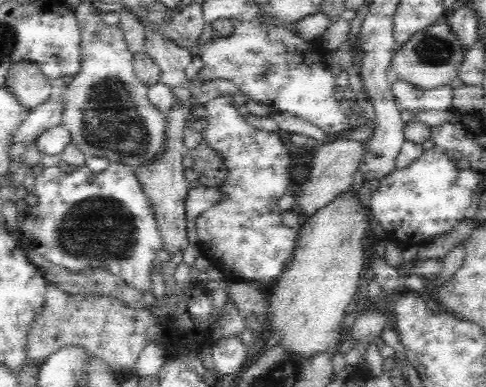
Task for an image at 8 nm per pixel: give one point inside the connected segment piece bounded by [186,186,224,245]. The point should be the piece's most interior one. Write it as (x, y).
(199, 199)

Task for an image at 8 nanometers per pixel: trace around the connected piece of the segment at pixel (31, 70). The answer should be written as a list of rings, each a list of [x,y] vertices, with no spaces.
[[[20,60],[10,67],[5,86],[13,92],[24,108],[30,110],[44,104],[56,92],[40,67],[26,60]]]

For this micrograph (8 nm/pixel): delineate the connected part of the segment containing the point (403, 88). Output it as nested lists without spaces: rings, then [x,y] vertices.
[[[393,79],[391,91],[395,105],[401,110],[446,112],[450,111],[453,101],[453,88],[450,85],[440,85],[432,90],[424,90],[410,82]]]

